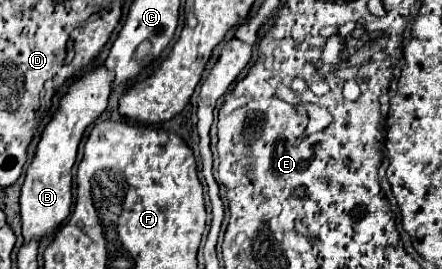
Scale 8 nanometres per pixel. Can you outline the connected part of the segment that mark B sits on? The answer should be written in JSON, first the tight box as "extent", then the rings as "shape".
{"extent":[21,66,113,240],"shape":[[[105,66],[85,72],[81,78],[73,80],[69,90],[61,96],[59,108],[53,112],[45,130],[41,132],[41,140],[37,144],[35,156],[27,168],[27,176],[21,188],[21,226],[23,238],[41,240],[45,234],[51,234],[59,228],[59,224],[69,216],[73,204],[73,178],[71,168],[75,164],[77,146],[83,138],[83,132],[89,124],[93,124],[101,112],[107,108],[107,98],[111,94],[113,72]]]}

